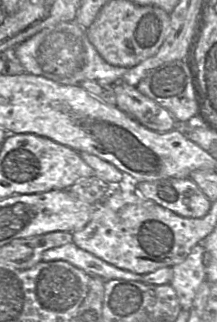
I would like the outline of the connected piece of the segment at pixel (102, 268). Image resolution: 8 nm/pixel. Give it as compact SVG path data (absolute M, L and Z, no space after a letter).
M73 242L44 251L41 259L44 262L67 261L89 275L100 277L105 281L115 279L141 281L141 275L144 275L117 268L93 254L80 249Z

